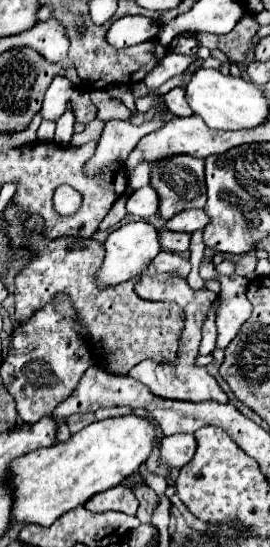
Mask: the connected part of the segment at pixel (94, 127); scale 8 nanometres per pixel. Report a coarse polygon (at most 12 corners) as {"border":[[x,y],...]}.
{"border":[[103,121],[88,123],[83,132],[75,133],[70,144],[82,146],[98,140]]}

